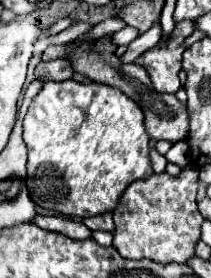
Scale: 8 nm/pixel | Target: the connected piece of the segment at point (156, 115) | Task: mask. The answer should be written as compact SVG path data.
M104 36L98 40L86 40L80 44L62 44L62 46L48 46L46 48L46 56L42 56L42 60L56 60L60 56L68 56L70 66L74 72L88 76L94 82L112 86L122 90L128 98L132 98L140 110L144 112L144 122L146 122L146 130L148 136L154 140L170 140L170 142L178 142L184 140L188 136L188 112L186 106L176 98L176 96L166 96L166 94L158 94L152 86L152 80L148 78L144 66L132 62L128 66L124 66L120 62L120 56L116 54L116 44L112 42L112 36Z

